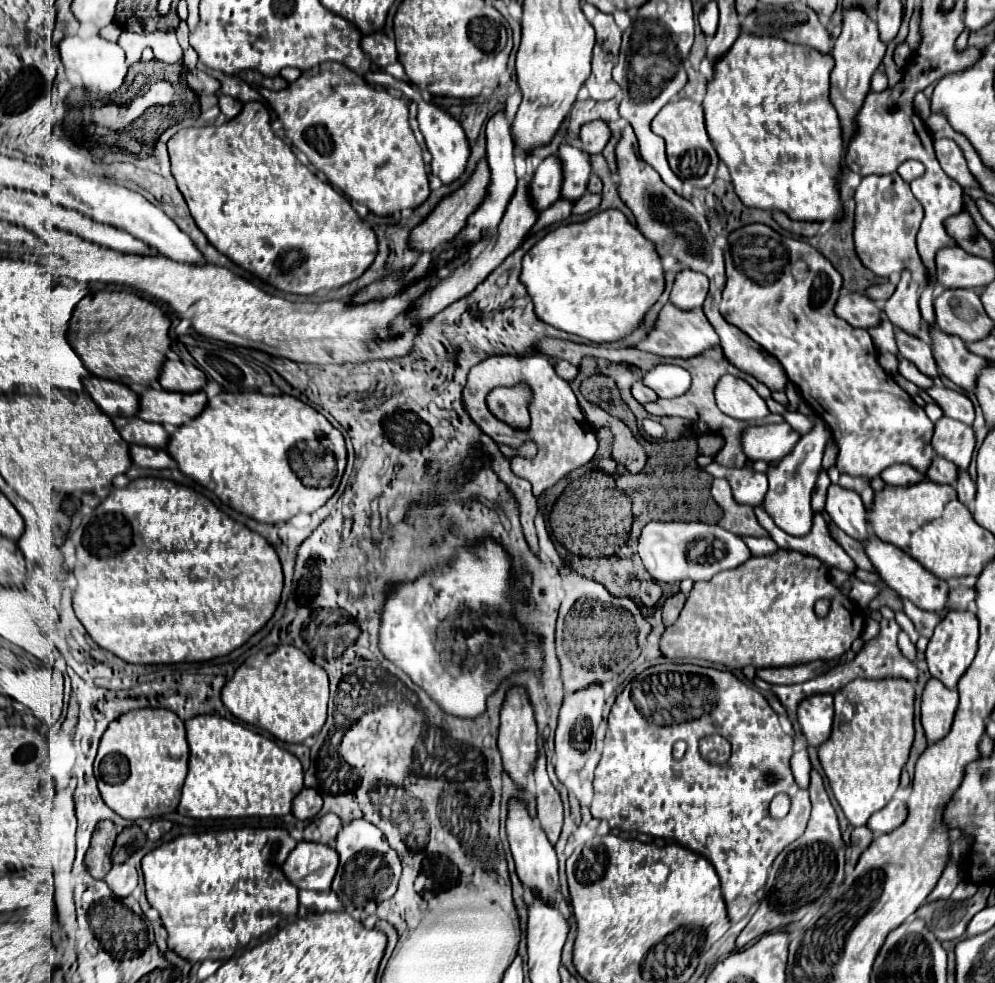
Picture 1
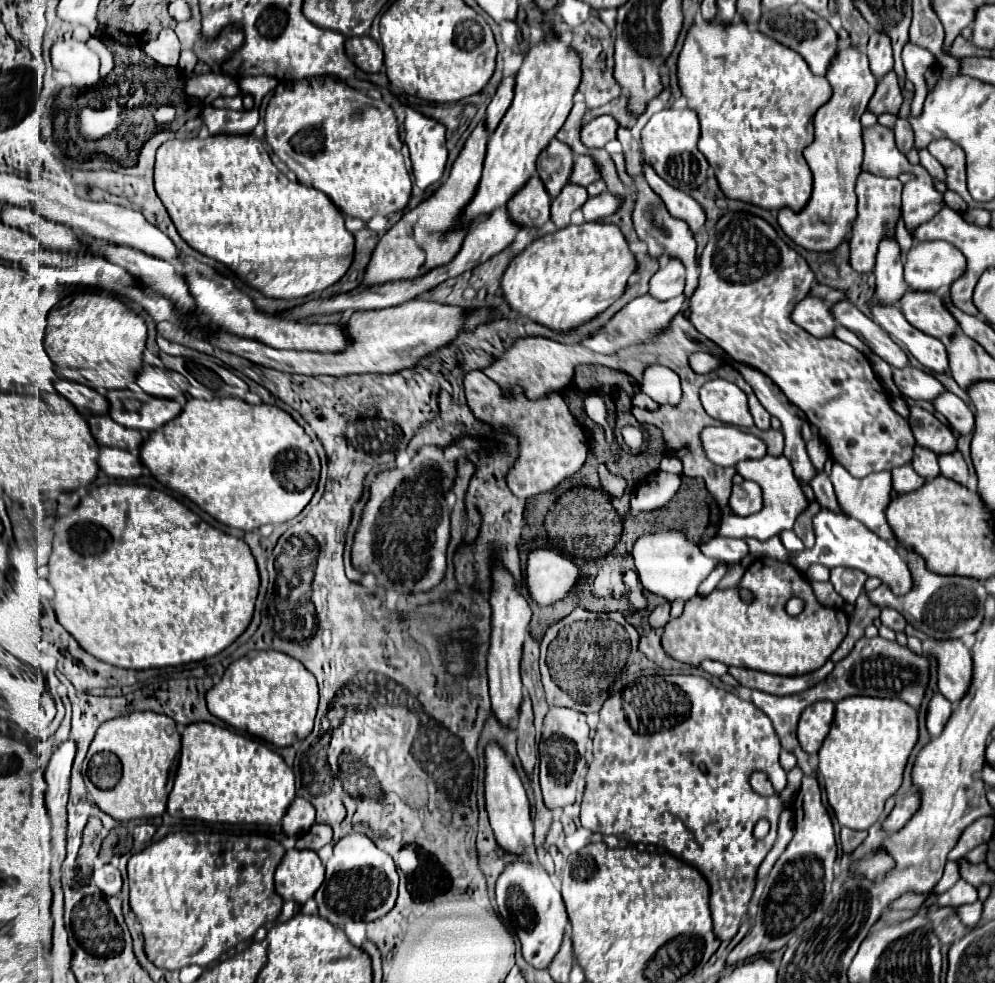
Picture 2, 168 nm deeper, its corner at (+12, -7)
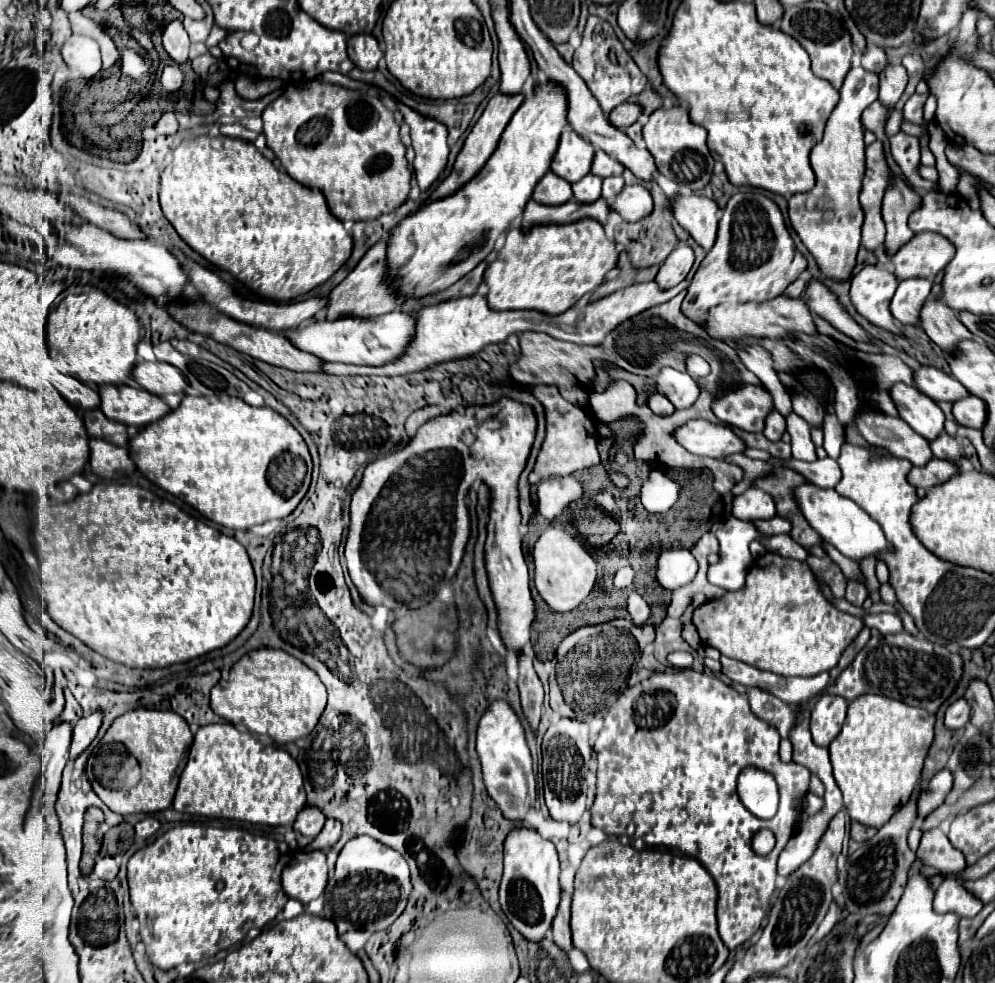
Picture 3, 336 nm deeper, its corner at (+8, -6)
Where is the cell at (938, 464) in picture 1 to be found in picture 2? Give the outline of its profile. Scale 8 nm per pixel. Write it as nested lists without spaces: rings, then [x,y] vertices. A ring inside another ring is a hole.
[[[916,447],[914,449],[914,459],[912,459],[912,467],[914,471],[924,477],[926,481],[934,479],[940,475],[940,467],[938,467],[938,455],[936,453],[930,453],[928,449],[922,449],[922,447]]]

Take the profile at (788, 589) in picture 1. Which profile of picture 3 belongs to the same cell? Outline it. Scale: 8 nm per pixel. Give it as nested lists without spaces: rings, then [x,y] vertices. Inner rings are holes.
[[[766,552],[764,556],[756,558],[742,592],[708,600],[702,608],[694,610],[692,622],[704,644],[718,648],[724,656],[732,656],[734,660],[742,660],[750,666],[774,672],[778,676],[816,676],[818,672],[832,670],[846,646],[850,646],[858,632],[864,628],[860,618],[836,610],[824,598],[818,578],[806,562],[784,558],[774,552]]]

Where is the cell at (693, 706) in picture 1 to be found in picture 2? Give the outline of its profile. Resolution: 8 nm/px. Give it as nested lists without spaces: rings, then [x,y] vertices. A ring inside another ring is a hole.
[[[702,676],[638,677],[610,695],[600,709],[600,723],[594,735],[594,759],[586,775],[586,791],[580,809],[582,827],[615,835],[631,844],[654,843],[696,867],[710,885],[713,931],[722,941],[730,941],[748,913],[748,903],[756,885],[756,869],[778,837],[778,819],[784,811],[784,801],[778,793],[786,787],[786,771],[778,763],[780,751],[782,747],[778,745],[778,735],[770,719],[758,711],[752,701],[744,701],[726,689],[714,687]],[[754,771],[764,771],[770,777],[776,789],[774,795],[762,797],[752,791],[748,777]],[[760,817],[768,819],[772,825],[764,839],[752,835]]]

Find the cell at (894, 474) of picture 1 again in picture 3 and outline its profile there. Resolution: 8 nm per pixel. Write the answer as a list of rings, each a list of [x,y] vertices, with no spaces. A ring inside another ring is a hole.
[[[932,458],[930,464],[922,466],[922,468],[912,468],[910,474],[908,474],[908,482],[916,488],[932,488],[932,486],[938,486],[938,484],[944,484],[948,478],[952,478],[954,474],[958,474],[962,470],[960,464],[956,462],[950,462],[950,460],[938,460],[938,458]]]

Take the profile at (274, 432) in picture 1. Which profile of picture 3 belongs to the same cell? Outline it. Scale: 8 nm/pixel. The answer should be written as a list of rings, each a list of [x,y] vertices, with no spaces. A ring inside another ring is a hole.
[[[228,394],[210,398],[184,396],[180,406],[170,410],[162,420],[140,428],[138,434],[130,438],[128,452],[136,468],[152,484],[194,506],[208,520],[234,530],[248,530],[274,518],[286,518],[310,486],[312,460],[296,428],[274,410],[252,408],[244,400]]]

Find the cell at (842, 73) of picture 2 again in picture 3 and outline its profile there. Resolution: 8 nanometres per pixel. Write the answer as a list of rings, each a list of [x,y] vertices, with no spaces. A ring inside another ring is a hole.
[[[854,66],[846,76],[844,86],[840,88],[840,102],[836,110],[830,114],[824,138],[812,148],[810,154],[810,164],[816,174],[816,184],[812,190],[804,194],[794,194],[788,200],[790,208],[788,214],[796,234],[800,236],[808,252],[816,258],[820,272],[826,278],[834,280],[850,280],[852,270],[856,266],[860,228],[864,220],[858,194],[864,178],[864,148],[866,148],[860,114],[874,100],[878,100],[878,76],[866,72],[860,66]]]

